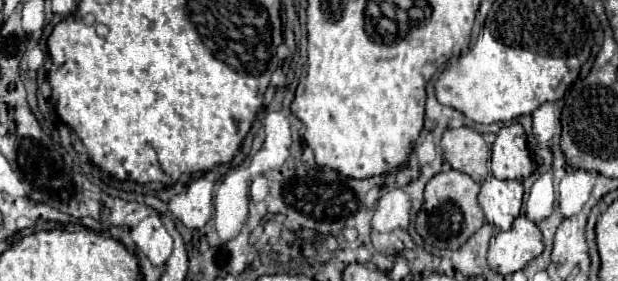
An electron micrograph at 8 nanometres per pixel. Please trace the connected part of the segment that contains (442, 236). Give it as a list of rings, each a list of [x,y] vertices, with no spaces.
[[[455,169],[437,173],[425,185],[425,201],[417,213],[415,231],[427,245],[433,245],[435,249],[455,251],[485,223],[485,215],[477,203],[477,195],[479,183],[475,183],[469,175]]]

